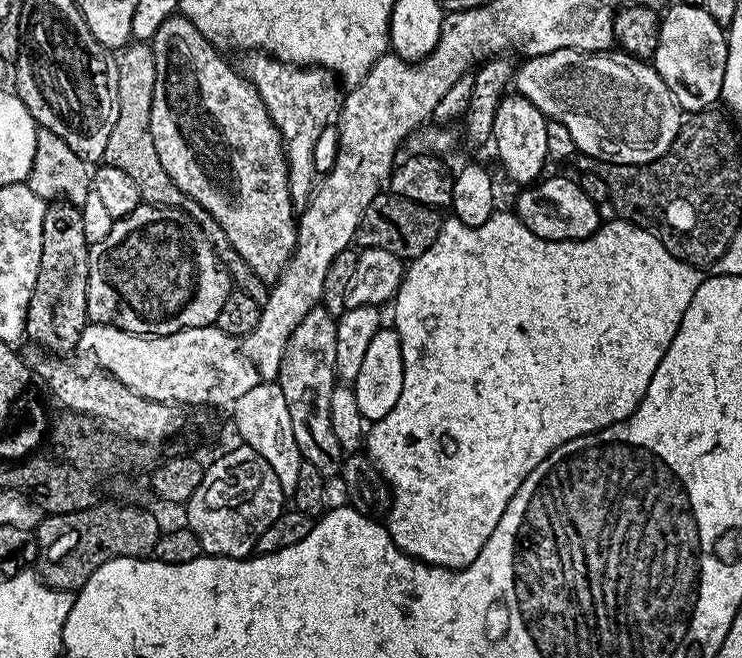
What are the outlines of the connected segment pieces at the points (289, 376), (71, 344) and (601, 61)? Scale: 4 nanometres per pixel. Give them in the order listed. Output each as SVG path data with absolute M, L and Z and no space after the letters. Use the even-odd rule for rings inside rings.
M323 306L311 308L302 318L302 322L290 334L288 345L282 358L278 383L282 394L286 397L286 406L290 406L290 423L294 430L294 438L298 441L298 450L305 464L314 466L326 478L332 478L340 471L346 453L338 446L338 438L330 426L330 394L336 389L338 377L334 362L336 347L336 320Z
M66 199L51 201L42 226L42 266L30 298L24 330L33 345L53 354L68 354L64 352L75 349L82 338L82 330L90 322L86 302L89 247L81 209Z
M560 49L556 53L525 59L523 63L516 70L515 91L527 98L534 106L538 106L540 113L549 120L562 122L562 126L566 126L566 130L570 130L570 138L574 138L577 153L591 156L593 161L605 160L611 164L649 164L651 160L657 160L662 154L666 154L666 150L670 150L670 142L674 142L674 138L679 136L682 131L682 109L678 106L674 94L670 94L670 86L666 86L666 82L662 82L662 78L656 73L655 67L643 59L627 55L620 50L580 52L578 49Z

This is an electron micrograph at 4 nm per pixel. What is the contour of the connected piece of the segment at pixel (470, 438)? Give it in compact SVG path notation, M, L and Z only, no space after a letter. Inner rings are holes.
M503 210L493 212L492 216L486 218L486 222L482 222L482 226L477 228L466 226L455 218L445 219L441 223L440 233L434 242L434 246L430 246L430 250L426 250L426 254L422 254L405 267L404 281L401 282L400 288L396 291L394 297L396 309L392 312L393 321L391 320L391 323L394 325L398 338L402 342L402 362L404 363L402 398L398 398L398 406L394 406L394 410L390 410L390 414L386 414L386 418L375 421L371 425L370 431L366 436L367 455L372 457L372 463L375 464L380 475L384 477L385 484L392 490L392 509L386 513L388 533L394 543L406 555L413 556L421 564L433 564L435 568L450 568L453 570L468 568L474 562L474 558L478 558L482 546L486 546L490 534L494 534L494 526L498 526L502 514L506 514L506 506L510 502L510 498L514 498L518 486L522 486L522 482L526 482L530 470L534 470L534 466L538 466L538 462L542 462L542 458L549 456L553 448L562 446L579 436L588 436L591 432L601 432L601 430L609 428L612 424L628 420L630 414L634 414L634 410L640 405L646 390L650 386L650 378L654 378L654 370L658 370L658 362L662 362L662 357L666 355L666 350L670 350L670 342L674 342L674 334L678 334L678 326L682 322L682 314L686 314L686 310L690 306L690 298L694 298L694 290L698 290L702 279L701 269L692 267L692 265L680 259L673 249L671 252L667 247L671 248L655 232L647 232L645 228L639 228L636 224L631 224L629 220L619 218L612 218L609 224L608 221L601 223L600 229L585 240L547 240L546 238L538 238L538 234L526 230L523 222L511 211L503 212Z

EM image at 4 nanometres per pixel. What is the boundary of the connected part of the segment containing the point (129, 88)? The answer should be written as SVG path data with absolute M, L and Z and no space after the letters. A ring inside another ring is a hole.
M132 42L119 53L118 66L118 118L114 130L110 130L110 142L106 142L103 163L123 170L138 185L140 198L146 204L159 204L162 208L180 208L193 218L205 215L202 206L194 202L166 174L154 150L154 134L150 134L150 106L154 106L154 50L151 43Z

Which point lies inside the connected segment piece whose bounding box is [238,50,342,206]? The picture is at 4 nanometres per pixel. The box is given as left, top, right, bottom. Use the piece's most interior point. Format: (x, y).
(303, 101)

